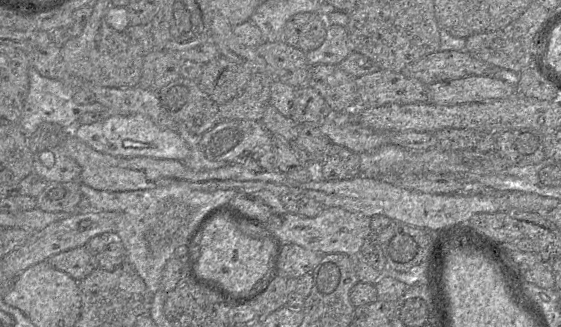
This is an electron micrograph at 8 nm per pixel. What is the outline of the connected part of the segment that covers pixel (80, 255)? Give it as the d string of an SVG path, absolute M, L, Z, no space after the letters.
M83 247L59 253L48 260L56 270L66 273L77 282L90 275L96 268L96 256Z

